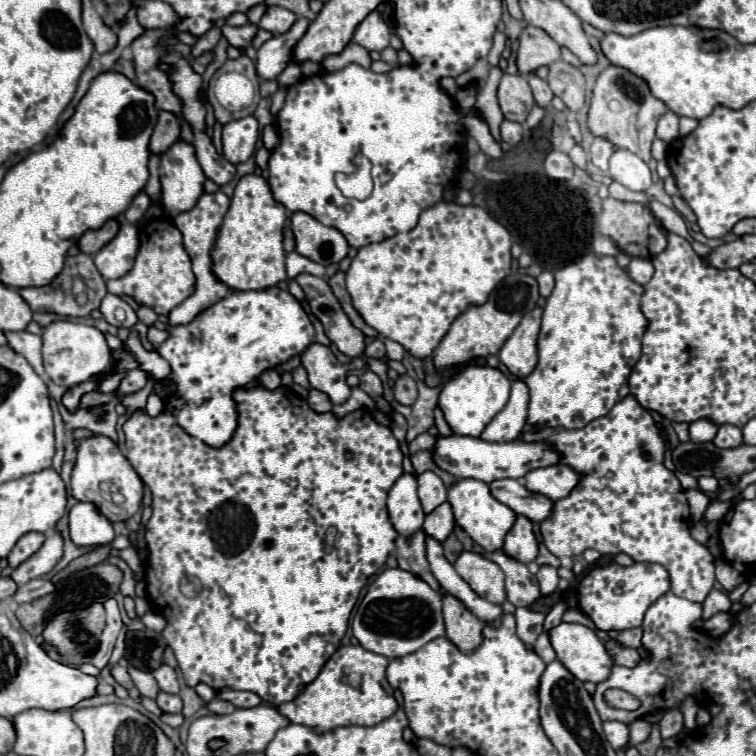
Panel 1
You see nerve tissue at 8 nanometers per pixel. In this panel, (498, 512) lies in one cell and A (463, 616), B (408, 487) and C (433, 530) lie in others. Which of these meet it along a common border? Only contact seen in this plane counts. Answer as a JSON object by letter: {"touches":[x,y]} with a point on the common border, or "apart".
{"A":"apart","B":"apart","C":{"touches":[452,511]}}

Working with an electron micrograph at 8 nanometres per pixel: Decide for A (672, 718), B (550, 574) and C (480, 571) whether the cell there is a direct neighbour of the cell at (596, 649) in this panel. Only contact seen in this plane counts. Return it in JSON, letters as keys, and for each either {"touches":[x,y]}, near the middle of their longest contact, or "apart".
{"A":"apart","B":"apart","C":"apart"}

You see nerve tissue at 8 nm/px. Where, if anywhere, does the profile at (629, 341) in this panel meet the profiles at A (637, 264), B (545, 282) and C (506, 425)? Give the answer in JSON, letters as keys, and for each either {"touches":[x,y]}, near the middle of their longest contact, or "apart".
{"A":{"touches":[633,278]},"B":{"touches":[553,286]},"C":{"touches":[529,399]}}

